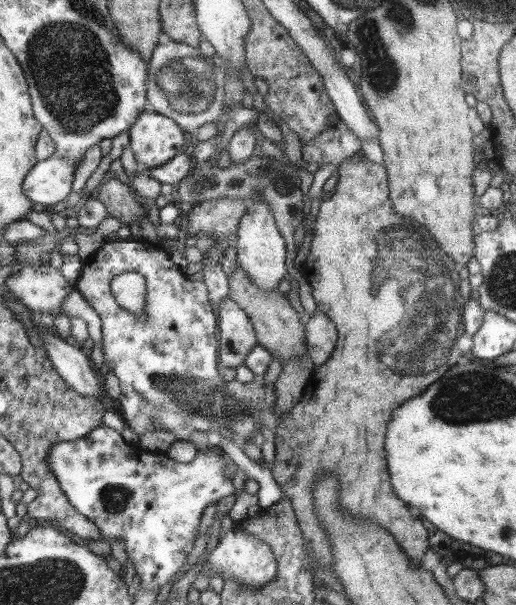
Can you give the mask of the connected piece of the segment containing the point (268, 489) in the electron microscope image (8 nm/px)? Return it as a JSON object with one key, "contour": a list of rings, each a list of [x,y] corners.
{"contour":[[[221,436],[216,438],[216,441],[217,446],[229,454],[229,458],[233,460],[235,465],[247,478],[255,479],[255,481],[259,483],[260,488],[257,497],[261,508],[269,508],[282,498],[282,490],[272,476],[271,469],[265,468],[262,465],[257,465],[257,462],[251,460],[243,452],[243,449],[235,444],[231,437],[227,438]]]}

